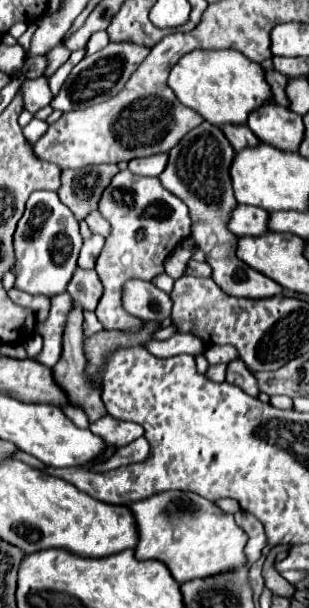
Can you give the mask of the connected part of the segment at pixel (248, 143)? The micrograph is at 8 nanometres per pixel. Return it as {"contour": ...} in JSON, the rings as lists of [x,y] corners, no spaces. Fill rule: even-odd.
{"contour":[[[227,125],[227,127],[219,127],[221,131],[225,131],[225,137],[229,139],[231,147],[235,151],[241,151],[245,147],[255,147],[259,143],[259,139],[253,135],[253,131],[243,125],[243,127],[235,127],[235,125]]]}

